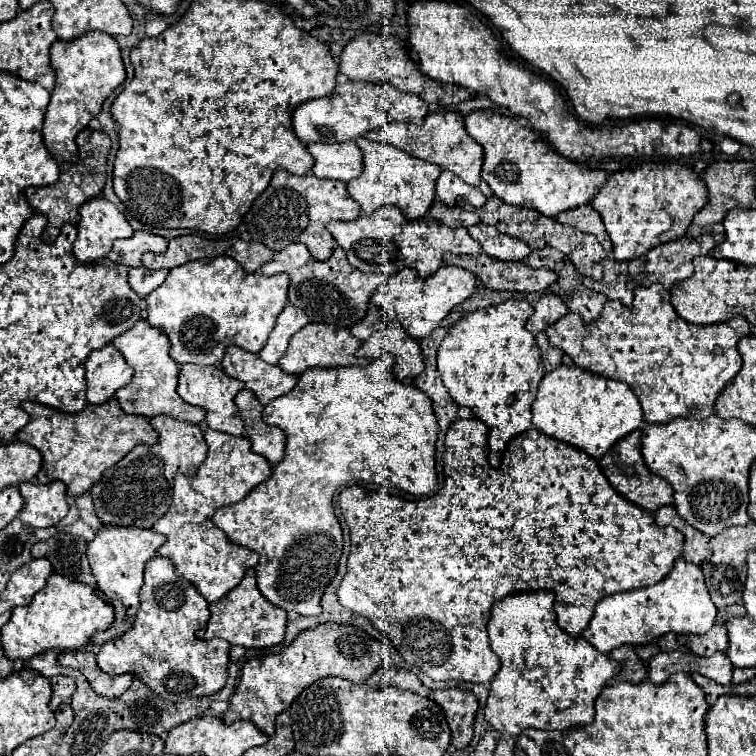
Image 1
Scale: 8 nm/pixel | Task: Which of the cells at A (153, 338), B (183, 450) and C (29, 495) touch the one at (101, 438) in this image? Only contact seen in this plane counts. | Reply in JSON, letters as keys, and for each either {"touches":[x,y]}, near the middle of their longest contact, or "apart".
{"A":{"touches":[129,413]},"B":{"touches":[129,452]},"C":{"touches":[55,480]}}

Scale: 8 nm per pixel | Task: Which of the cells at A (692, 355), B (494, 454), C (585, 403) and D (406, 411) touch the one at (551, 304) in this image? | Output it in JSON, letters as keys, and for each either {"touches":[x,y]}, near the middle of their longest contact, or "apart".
{"A":{"touches":[556,320]},"B":{"touches":[527,319]},"C":"apart","D":"apart"}

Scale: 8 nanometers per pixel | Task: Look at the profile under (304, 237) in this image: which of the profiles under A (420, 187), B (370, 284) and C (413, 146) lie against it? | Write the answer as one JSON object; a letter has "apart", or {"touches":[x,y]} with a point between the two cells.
{"A":{"touches":[354,199]},"B":{"touches":[308,251]},"C":"apart"}

